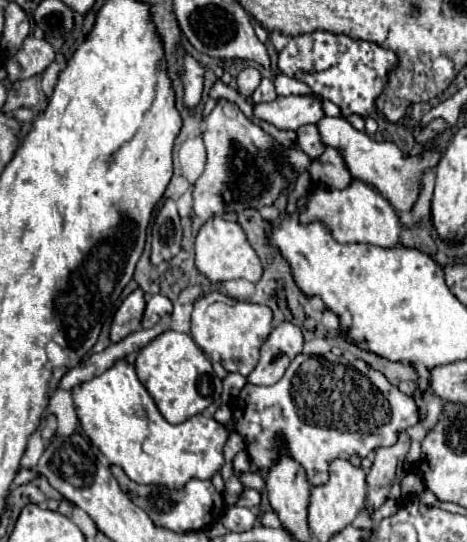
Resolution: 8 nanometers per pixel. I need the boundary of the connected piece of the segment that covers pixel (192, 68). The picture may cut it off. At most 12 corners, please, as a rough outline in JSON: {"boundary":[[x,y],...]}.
{"boundary":[[191,54],[183,58],[185,104],[201,100],[205,68]]}

